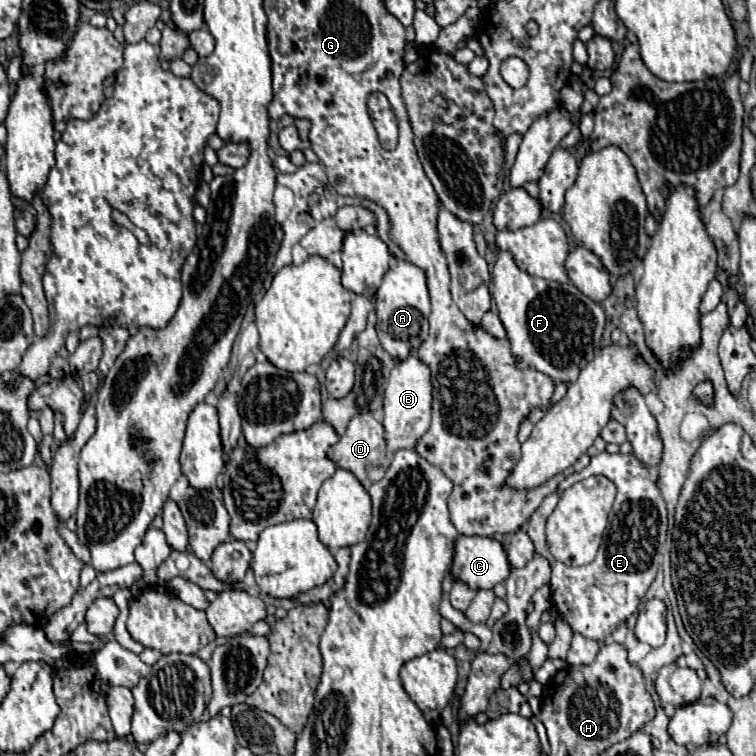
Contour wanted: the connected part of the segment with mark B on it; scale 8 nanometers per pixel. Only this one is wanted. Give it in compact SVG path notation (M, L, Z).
M406 357L400 361L388 379L384 389L384 439L386 453L392 457L398 449L414 449L418 439L428 431L432 415L432 383L430 369L416 357Z

